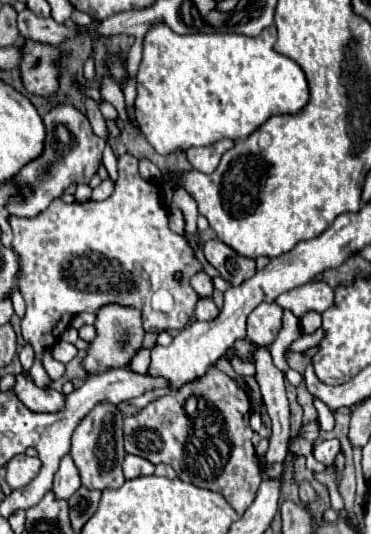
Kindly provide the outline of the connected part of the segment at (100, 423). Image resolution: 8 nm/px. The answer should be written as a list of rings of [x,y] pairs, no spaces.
[[[102,403],[96,405],[76,427],[72,435],[72,451],[70,457],[74,465],[78,467],[82,485],[86,489],[118,489],[124,485],[122,475],[122,461],[124,461],[124,447],[122,447],[122,413],[116,409],[116,405]]]

